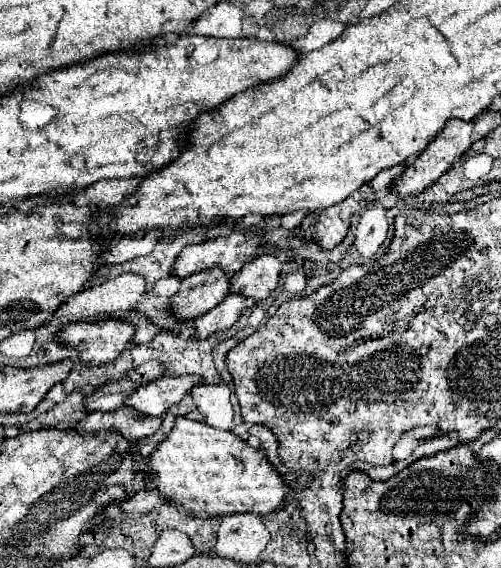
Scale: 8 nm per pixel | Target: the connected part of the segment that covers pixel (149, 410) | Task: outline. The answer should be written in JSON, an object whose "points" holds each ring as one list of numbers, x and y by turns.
{"points":[[183,375,183,377,161,377,147,385,141,385,137,391,133,391,125,405,137,411,145,417,161,417,171,405,179,403,189,389,199,385,199,377]]}

